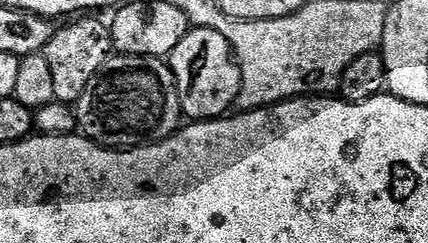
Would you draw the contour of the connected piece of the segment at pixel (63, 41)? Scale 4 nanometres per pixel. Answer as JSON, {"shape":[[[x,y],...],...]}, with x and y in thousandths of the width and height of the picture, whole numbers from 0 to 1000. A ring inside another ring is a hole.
{"shape":[[[234,70],[189,74],[178,86],[189,86],[189,95],[154,115],[143,144],[140,132],[124,140],[98,214],[107,251],[117,251],[117,284],[126,313],[126,383],[138,420],[161,432],[185,428],[208,362],[217,354],[227,313],[245,288],[241,284],[243,255],[266,226],[262,115],[245,82],[241,95],[238,82],[224,74]]]}

